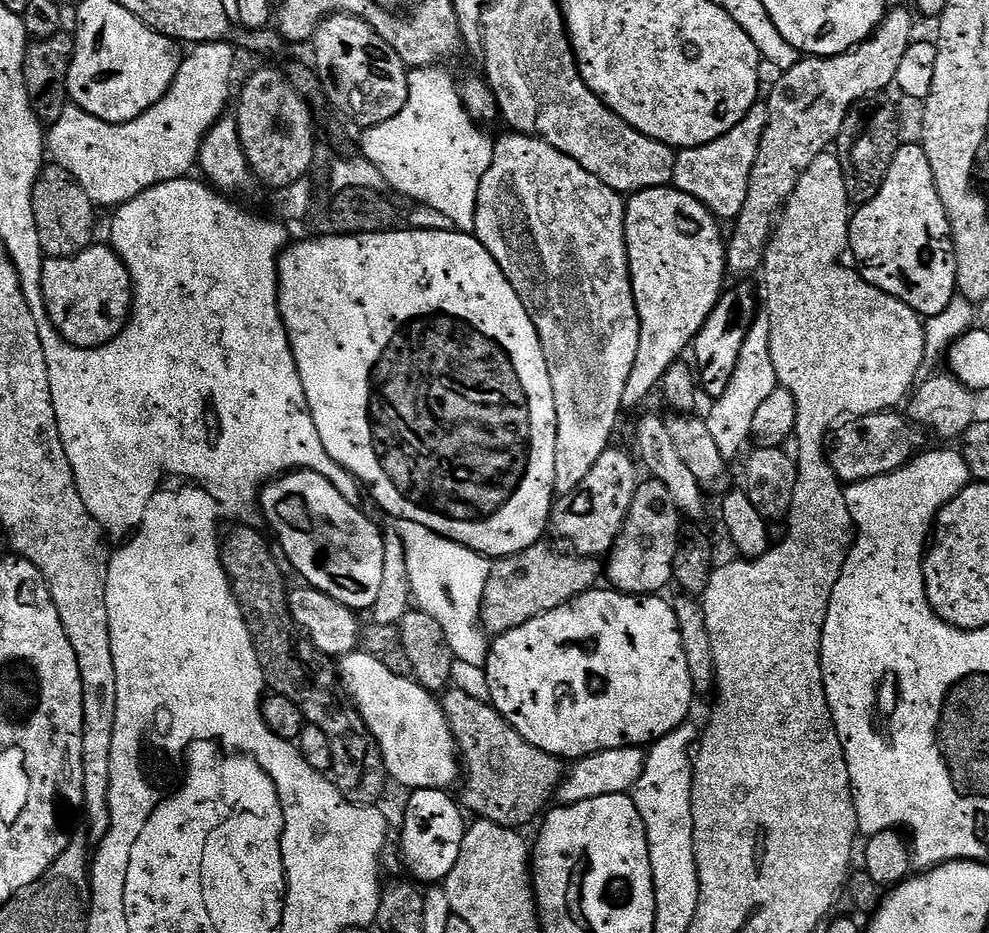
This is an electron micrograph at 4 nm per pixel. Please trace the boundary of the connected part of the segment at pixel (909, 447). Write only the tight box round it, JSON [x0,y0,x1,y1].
[826,410,925,485]

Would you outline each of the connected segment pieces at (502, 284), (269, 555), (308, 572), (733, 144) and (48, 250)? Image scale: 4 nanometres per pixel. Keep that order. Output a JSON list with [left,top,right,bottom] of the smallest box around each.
[[280,230,556,558],[220,528,390,806],[258,470,385,610],[672,102,768,221],[32,162,98,260]]

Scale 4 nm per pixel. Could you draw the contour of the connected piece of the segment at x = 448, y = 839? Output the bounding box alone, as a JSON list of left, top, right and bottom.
[400,788,466,886]

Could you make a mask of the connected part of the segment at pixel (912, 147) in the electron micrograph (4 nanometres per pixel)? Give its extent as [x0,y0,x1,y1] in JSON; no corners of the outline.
[848,143,958,318]

